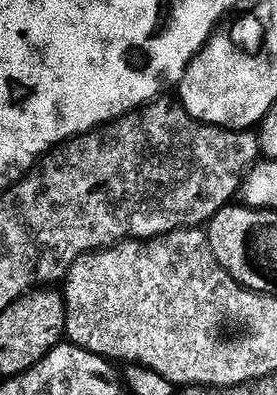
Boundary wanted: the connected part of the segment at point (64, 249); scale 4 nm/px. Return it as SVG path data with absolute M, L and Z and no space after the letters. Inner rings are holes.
M158 97L153 102L138 107L137 110L129 112L128 115L114 119L113 122L107 123L87 135L64 140L60 145L54 147L48 155L44 156L24 179L17 182L21 187L21 296L29 294L31 289L54 284L51 282L55 279L64 280L68 276L69 268L72 267L73 262L82 259L84 255L96 253L106 247L132 239L157 239L160 235L169 235L172 231L200 228L202 225L208 224L214 215L219 214L224 207L230 206L238 198L242 184L246 182L247 176L250 174L249 166L256 159L259 159L258 136L249 129L226 129L212 127L209 123L200 123L188 115L180 102L173 100L172 103L171 100L165 98L169 97ZM37 217L39 217L39 221L47 219L47 223L39 223L41 231L45 231L45 227L55 225L55 229L45 231L45 233L51 233L51 243L47 243L47 245L43 243L43 237L37 233L37 227L31 227L31 223Z

